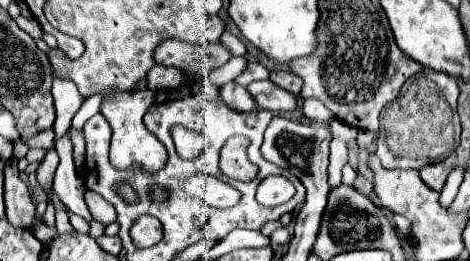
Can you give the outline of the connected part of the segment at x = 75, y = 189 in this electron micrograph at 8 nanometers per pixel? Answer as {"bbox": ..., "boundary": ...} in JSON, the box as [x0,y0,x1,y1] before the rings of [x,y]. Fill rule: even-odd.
{"bbox":[54,134,92,220],"boundary":[[[64,134],[58,142],[56,142],[56,150],[60,156],[60,164],[56,168],[56,176],[54,176],[54,192],[58,194],[58,198],[78,216],[82,216],[84,220],[92,220],[92,214],[84,202],[84,192],[86,186],[82,180],[76,178],[76,170],[74,170],[74,162],[72,162],[72,144],[66,138],[68,134]]]}

